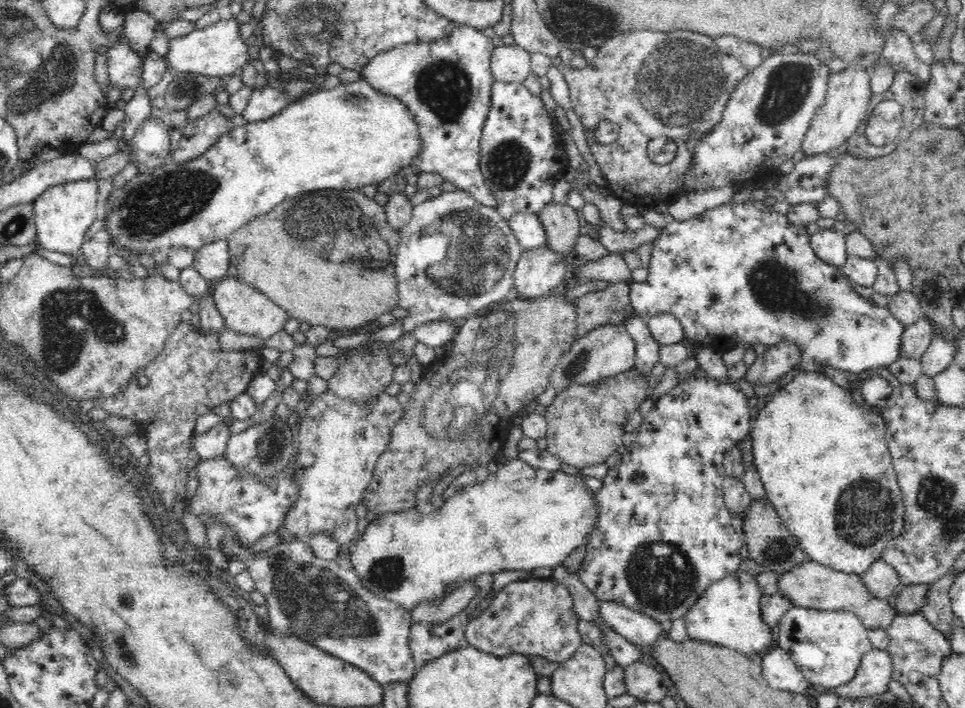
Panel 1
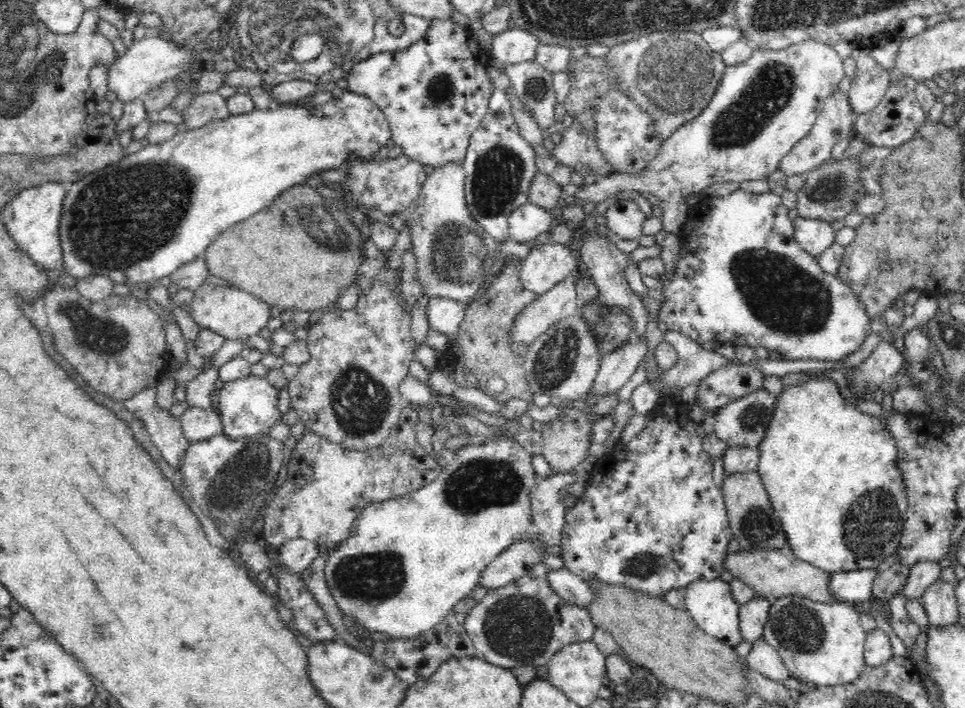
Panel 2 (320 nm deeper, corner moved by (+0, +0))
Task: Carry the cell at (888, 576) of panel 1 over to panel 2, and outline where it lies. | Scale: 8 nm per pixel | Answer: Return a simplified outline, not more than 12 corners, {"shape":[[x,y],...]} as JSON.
{"shape":[[879,570],[833,574],[830,587],[839,601],[871,599]]}

